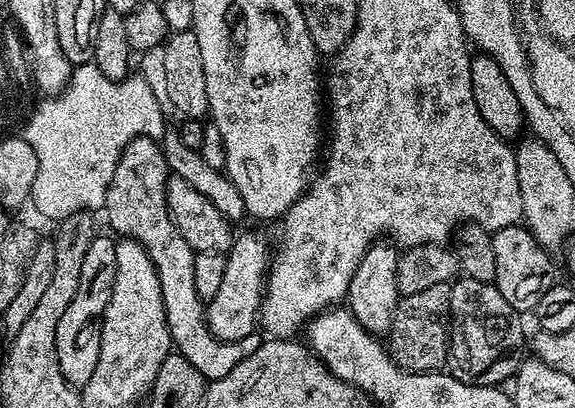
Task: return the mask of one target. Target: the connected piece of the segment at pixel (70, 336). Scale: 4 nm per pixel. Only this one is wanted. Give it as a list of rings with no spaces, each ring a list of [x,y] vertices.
[[[94,236],[91,247],[87,247],[83,271],[79,275],[79,291],[75,299],[67,303],[67,311],[63,311],[59,327],[55,327],[55,355],[59,355],[59,371],[63,371],[63,379],[74,387],[85,386],[87,379],[95,375],[95,363],[99,363],[100,320],[105,316],[105,308],[115,287],[117,241],[109,237]]]

